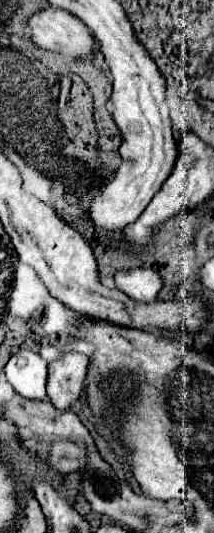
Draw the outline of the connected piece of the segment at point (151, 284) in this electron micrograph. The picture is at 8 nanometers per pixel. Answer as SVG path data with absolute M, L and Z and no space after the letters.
M131 268L117 272L115 284L137 302L153 302L163 288L163 278L151 268Z

